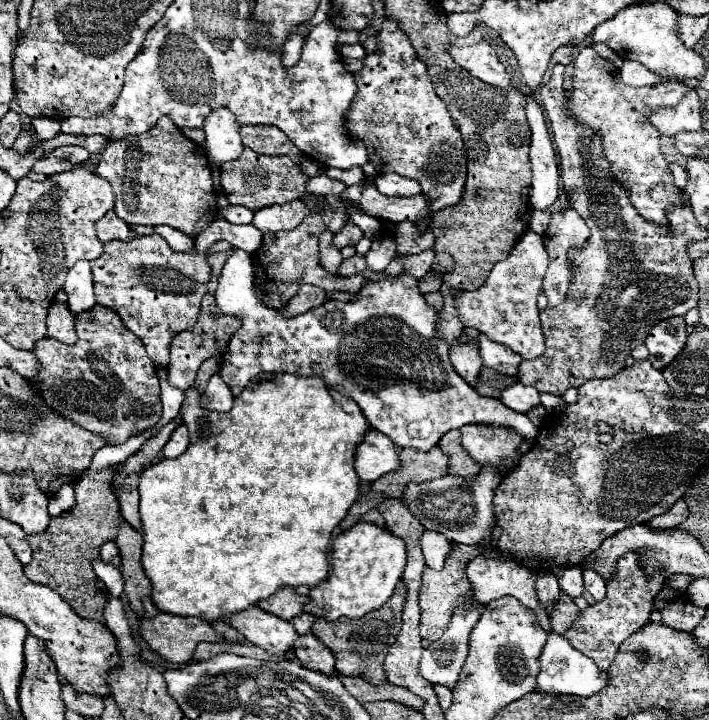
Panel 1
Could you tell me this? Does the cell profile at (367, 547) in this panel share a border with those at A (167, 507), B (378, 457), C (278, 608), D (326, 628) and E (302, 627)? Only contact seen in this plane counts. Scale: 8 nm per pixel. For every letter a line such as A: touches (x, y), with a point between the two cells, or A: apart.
A: touches (329, 567)
B: apart
C: touches (305, 603)
D: touches (364, 614)
E: touches (310, 613)

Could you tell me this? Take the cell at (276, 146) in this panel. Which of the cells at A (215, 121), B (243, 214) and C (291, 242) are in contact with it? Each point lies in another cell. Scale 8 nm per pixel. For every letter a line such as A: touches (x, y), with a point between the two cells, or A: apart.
A: touches (241, 137)
B: apart
C: apart

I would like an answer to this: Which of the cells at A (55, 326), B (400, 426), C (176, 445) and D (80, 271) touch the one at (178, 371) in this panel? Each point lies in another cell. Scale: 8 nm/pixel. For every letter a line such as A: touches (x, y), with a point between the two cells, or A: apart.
A: apart
B: touches (227, 314)
C: apart
D: apart

